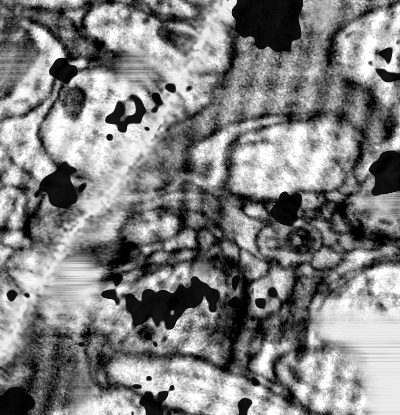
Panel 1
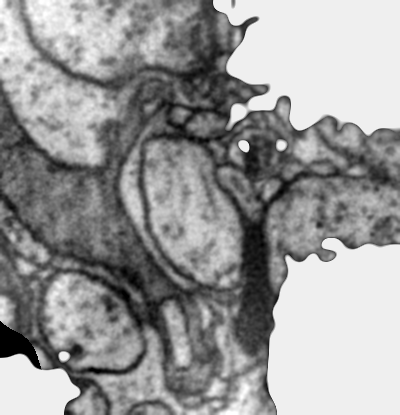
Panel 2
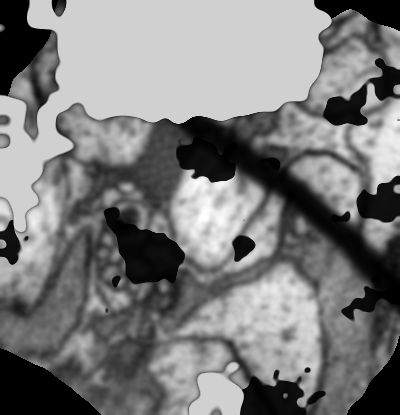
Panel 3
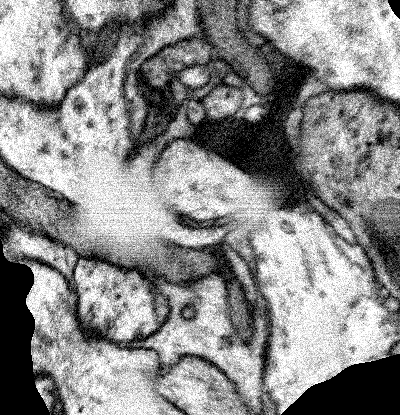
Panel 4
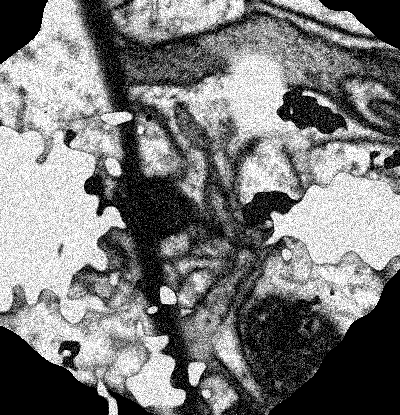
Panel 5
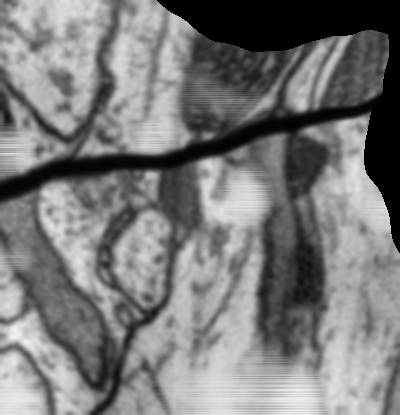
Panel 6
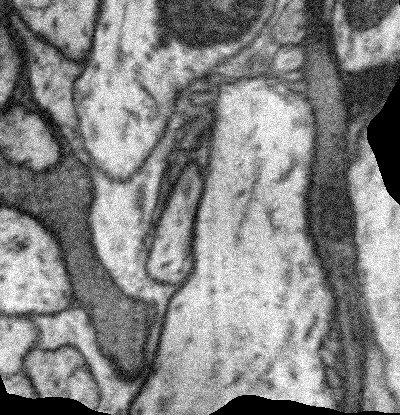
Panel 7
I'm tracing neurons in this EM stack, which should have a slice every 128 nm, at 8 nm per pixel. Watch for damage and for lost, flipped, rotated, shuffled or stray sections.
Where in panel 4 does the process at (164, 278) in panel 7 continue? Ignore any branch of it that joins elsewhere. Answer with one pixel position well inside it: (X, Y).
(204, 184)

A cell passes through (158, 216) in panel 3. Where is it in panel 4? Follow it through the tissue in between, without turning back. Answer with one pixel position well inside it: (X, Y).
(196, 112)

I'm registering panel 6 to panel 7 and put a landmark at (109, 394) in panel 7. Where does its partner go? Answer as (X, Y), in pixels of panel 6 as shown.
(55, 412)

